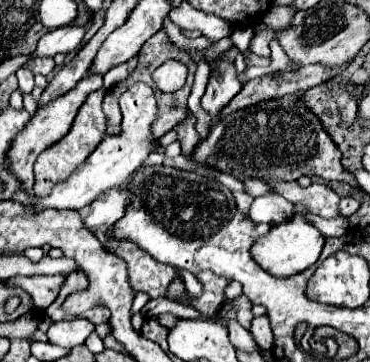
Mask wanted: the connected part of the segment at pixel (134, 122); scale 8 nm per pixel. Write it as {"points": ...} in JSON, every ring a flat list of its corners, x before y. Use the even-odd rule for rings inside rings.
{"points":[[135,83,121,95,119,103,121,103,121,113,123,113,123,133,117,137,105,135,103,141,93,151,93,155,89,155,87,161,83,165,79,165,73,171,73,175,69,175,69,179,53,185,53,189,47,197,39,197,31,203,35,209,79,211,85,205,89,205,89,201,101,197,101,193,105,193,105,189,111,189,113,185,121,185,121,181,127,181,129,175,147,159,151,145,153,145,151,125,157,119,157,103,155,103,153,89,145,83]]}

